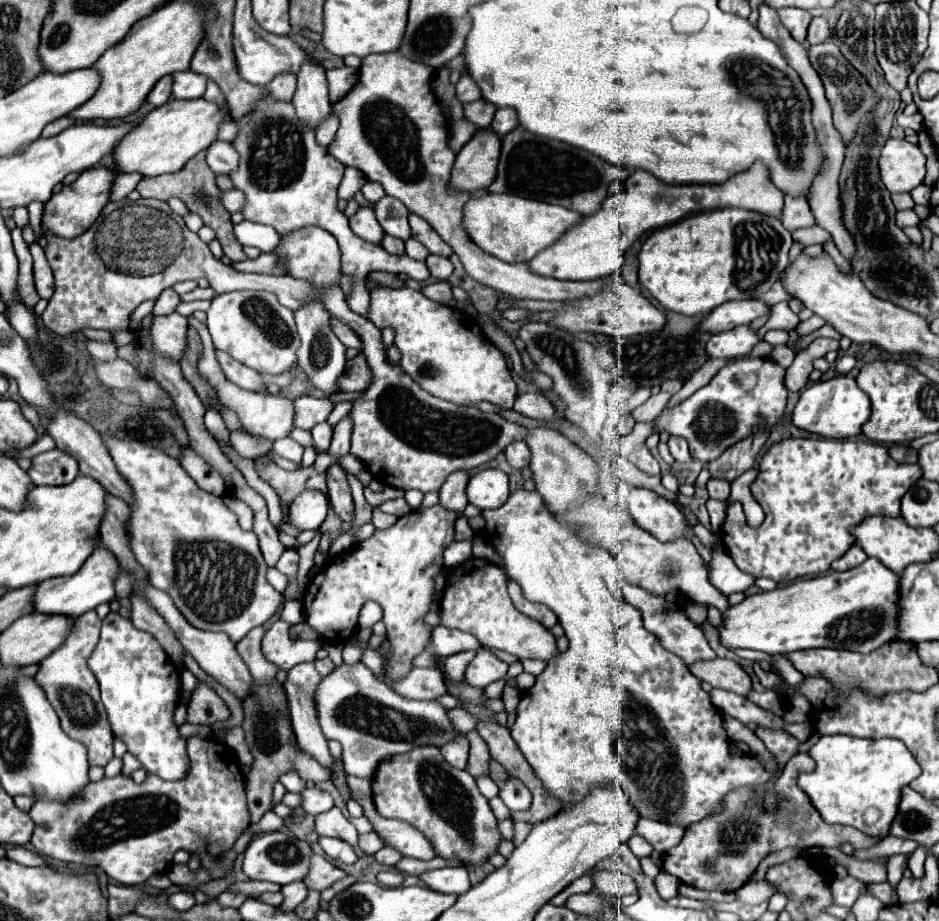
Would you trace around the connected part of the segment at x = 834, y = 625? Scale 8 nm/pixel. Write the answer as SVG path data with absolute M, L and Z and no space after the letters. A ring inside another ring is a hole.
M868 558L864 564L846 572L828 572L824 576L796 580L788 586L778 586L770 592L758 592L744 602L728 608L724 624L718 630L722 646L750 648L766 654L788 654L808 648L836 648L868 654L876 648L896 640L898 612L900 612L900 576L886 568L880 560Z

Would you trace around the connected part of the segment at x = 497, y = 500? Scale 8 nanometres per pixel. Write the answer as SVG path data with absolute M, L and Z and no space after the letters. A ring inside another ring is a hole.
M498 468L480 470L470 478L466 492L468 492L468 502L478 506L480 510L500 508L510 496L508 476Z

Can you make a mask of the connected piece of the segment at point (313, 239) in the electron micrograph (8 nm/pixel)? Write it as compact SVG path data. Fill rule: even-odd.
M302 228L296 232L290 232L280 238L280 244L276 252L286 262L286 270L294 278L302 278L312 282L316 288L322 286L334 286L340 282L340 248L336 244L336 238L322 228Z

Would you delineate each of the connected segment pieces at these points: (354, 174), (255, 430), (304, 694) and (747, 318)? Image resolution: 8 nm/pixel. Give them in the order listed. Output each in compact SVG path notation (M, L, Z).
M346 168L342 184L338 188L338 198L344 198L344 200L354 198L354 194L364 186L364 182L366 182L366 178L364 178L364 174L360 170Z
M198 322L198 334L202 338L202 344L204 344L204 352L200 356L200 362L198 362L198 368L200 372L208 378L208 382L216 388L218 392L218 398L224 406L232 408L240 422L242 422L242 428L248 432L248 434L254 434L254 436L264 436L268 440L278 440L278 438L286 438L292 430L294 430L294 402L290 398L284 398L280 394L262 394L262 392L248 392L248 390L242 390L238 386L234 386L220 370L218 366L218 360L216 360L216 350L212 346L212 338L208 334L208 330L204 328L204 324Z
M302 662L302 664L296 664L294 668L288 670L288 680L286 680L286 684L284 684L284 690L286 690L286 696L288 696L288 708L290 708L292 728L294 728L298 746L300 746L304 752L308 752L320 766L328 768L328 770L334 774L334 764L336 764L336 760L332 758L332 754L330 754L330 750L328 750L328 740L326 740L324 734L320 732L318 716L316 716L316 710L312 708L312 706L314 706L312 692L314 692L314 688L316 688L316 684L318 684L320 680L322 680L322 676L316 672L314 662Z
M742 300L742 302L728 302L720 304L720 308L714 308L704 320L702 328L704 332L718 334L732 330L740 324L750 324L754 318L770 314L770 308L762 300Z

